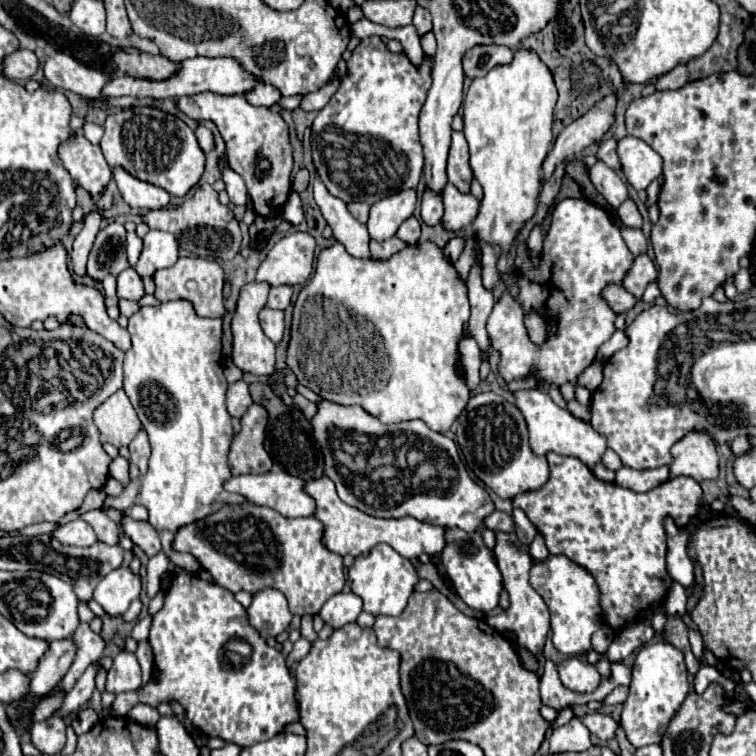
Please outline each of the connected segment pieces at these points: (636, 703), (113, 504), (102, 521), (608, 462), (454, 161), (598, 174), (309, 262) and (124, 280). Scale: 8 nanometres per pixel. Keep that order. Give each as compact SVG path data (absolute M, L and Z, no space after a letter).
M671 643L645 645L637 653L637 659L633 663L633 681L629 685L629 697L623 703L619 721L631 745L639 749L645 745L661 743L669 721L681 709L687 693L689 693L689 679L683 653L677 651Z
M133 481L121 495L117 497L107 497L103 501L103 509L119 509L119 511L127 511L135 505L139 495L139 481Z
M101 509L81 513L79 517L83 521L87 521L95 529L95 535L97 535L97 539L101 543L107 543L107 545L117 545L119 543L119 527L117 527L117 523L111 521Z
M607 449L607 451L605 451L605 455L603 455L601 463L603 463L607 469L611 469L611 471L617 471L619 467L623 467L623 463L621 463L619 455L617 455L615 451L611 451L611 449Z
M453 131L453 143L449 149L449 163L447 163L447 177L463 193L469 193L469 183L471 183L473 171L469 167L467 141L461 131Z
M597 159L597 163L589 169L589 175L591 175L591 181L597 187L597 191L607 199L607 203L611 207L617 209L627 199L627 185L603 161Z
M289 233L267 253L257 271L257 281L269 285L305 283L313 271L315 239L309 233Z
M125 269L117 275L117 297L137 301L143 297L143 281L135 269Z

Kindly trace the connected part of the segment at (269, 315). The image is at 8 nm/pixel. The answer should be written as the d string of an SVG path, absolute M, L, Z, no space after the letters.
M263 307L261 313L259 313L259 321L261 321L261 327L263 327L265 335L273 343L279 343L281 337L283 337L283 329L285 329L285 325L283 325L283 311Z

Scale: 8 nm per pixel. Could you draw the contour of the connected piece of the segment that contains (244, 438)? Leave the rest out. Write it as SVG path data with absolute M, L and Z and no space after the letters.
M251 405L241 417L241 433L233 439L229 451L229 467L233 475L265 473L271 469L271 457L263 447L267 427L267 411L261 405Z

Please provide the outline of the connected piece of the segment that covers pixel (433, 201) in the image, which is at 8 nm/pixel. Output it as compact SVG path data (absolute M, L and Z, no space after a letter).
M433 191L423 193L423 203L421 203L421 219L425 225L439 225L443 219L443 203L441 197Z

